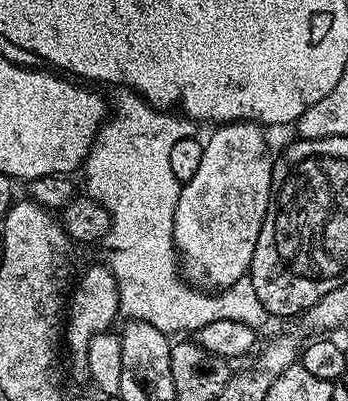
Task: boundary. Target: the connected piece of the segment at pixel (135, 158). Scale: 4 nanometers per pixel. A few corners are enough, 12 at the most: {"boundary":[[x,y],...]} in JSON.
{"boundary":[[123,90],[85,161],[120,309],[168,334],[265,320],[192,286],[169,154],[196,121]]}

